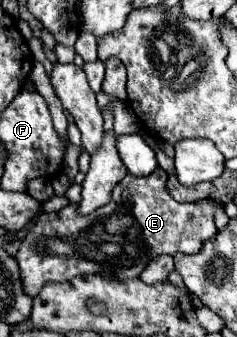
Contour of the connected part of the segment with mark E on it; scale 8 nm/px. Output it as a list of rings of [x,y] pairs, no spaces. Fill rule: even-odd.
[[[156,168],[144,178],[132,174],[126,176],[122,184],[116,184],[112,200],[92,214],[80,214],[78,204],[52,214],[42,212],[16,254],[22,278],[26,280],[26,292],[36,296],[46,282],[66,282],[82,274],[100,274],[110,280],[132,280],[138,278],[158,254],[198,254],[204,242],[216,234],[214,212],[220,206],[218,200],[202,200],[194,204],[176,202],[166,188],[166,172]],[[62,244],[68,244],[68,250],[80,250],[80,256],[70,252],[56,254],[56,248]]]

